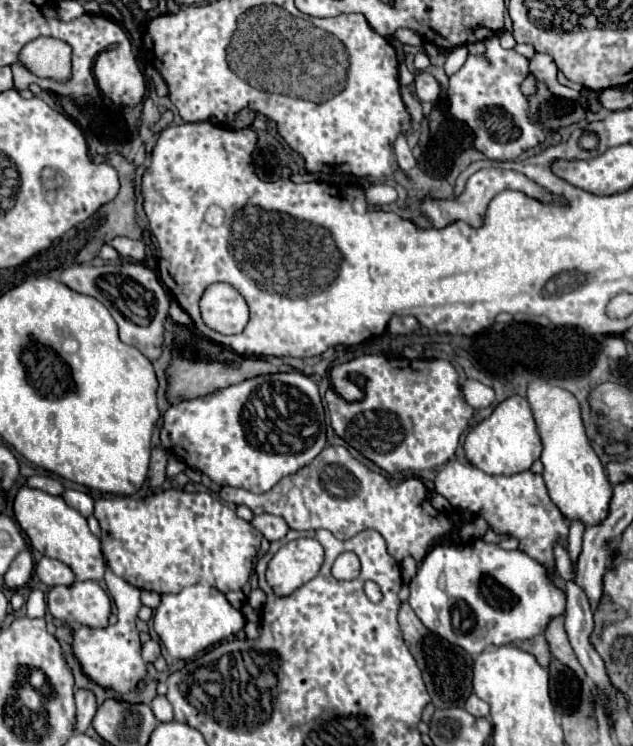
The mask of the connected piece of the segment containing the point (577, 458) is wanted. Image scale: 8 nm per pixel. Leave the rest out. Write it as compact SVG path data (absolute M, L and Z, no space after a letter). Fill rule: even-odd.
M533 379L533 383L527 387L527 401L531 403L533 417L537 421L537 433L543 443L541 461L545 467L543 479L549 489L549 497L571 523L579 521L585 527L601 525L609 513L613 487L607 481L603 465L583 431L577 399L561 387Z

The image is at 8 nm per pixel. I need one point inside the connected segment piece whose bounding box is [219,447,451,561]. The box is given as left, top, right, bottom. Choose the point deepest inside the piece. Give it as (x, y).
(335, 492)

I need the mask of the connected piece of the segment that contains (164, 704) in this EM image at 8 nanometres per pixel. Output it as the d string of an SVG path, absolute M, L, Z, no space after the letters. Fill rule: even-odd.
M157 695L157 697L151 701L151 709L153 709L157 721L161 721L161 723L173 721L173 707L171 707L171 703L167 701L167 697L159 697L159 695Z

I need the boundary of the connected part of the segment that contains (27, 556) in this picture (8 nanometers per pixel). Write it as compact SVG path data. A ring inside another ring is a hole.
M23 551L21 555L15 557L9 571L5 573L5 587L17 591L27 585L31 575L33 575L33 555L29 551Z

